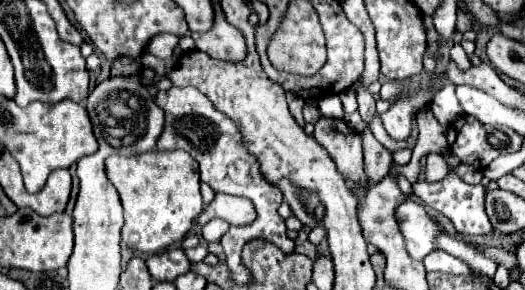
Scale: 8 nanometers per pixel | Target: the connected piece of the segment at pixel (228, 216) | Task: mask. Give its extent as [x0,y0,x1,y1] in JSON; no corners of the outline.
[197,194,255,226]

